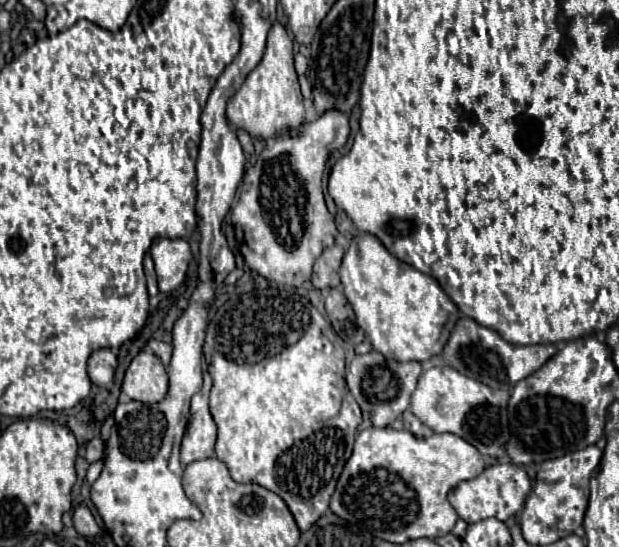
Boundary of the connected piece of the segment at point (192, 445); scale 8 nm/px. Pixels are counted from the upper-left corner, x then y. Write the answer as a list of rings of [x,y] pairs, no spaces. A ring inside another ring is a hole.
[[[205,370],[203,388],[191,398],[191,416],[189,416],[187,432],[181,442],[181,464],[183,466],[195,460],[215,456],[217,426],[209,412],[209,390],[211,390],[211,376]]]

